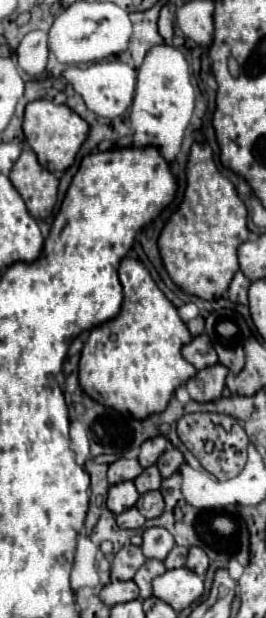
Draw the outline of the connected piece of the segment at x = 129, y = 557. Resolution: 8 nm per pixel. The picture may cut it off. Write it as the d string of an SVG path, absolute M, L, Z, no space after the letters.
M124 544L112 560L112 580L132 580L136 570L146 562L140 546Z

